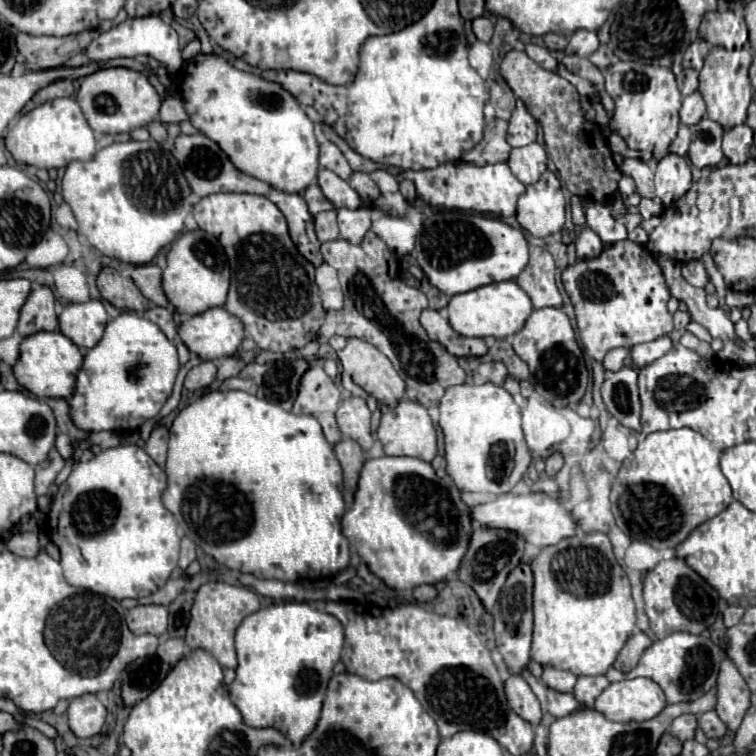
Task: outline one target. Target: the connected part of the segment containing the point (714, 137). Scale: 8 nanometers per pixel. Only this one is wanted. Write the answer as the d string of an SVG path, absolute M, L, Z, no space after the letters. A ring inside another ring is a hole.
M704 116L696 126L692 126L692 142L688 158L696 168L718 166L718 162L724 158L722 126L718 122L712 122L710 118Z

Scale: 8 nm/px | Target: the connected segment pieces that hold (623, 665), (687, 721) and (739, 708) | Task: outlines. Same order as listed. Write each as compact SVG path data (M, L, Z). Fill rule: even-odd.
M634 630L634 634L626 640L624 648L620 650L616 662L614 662L614 668L620 670L620 672L628 672L636 666L640 654L652 644L652 640L642 632L642 630Z
M680 714L672 726L670 726L670 734L684 740L694 738L694 730L696 730L696 716L694 714Z
M724 658L720 666L716 690L718 690L716 712L720 720L728 726L728 730L736 732L750 706L750 690L730 658Z

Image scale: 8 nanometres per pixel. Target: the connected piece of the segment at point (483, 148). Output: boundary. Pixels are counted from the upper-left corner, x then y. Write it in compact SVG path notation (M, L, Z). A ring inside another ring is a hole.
M490 120L484 128L484 138L478 142L468 154L462 156L464 162L476 164L476 166L486 166L486 164L496 164L496 162L506 162L510 154L510 146L506 142L506 120Z

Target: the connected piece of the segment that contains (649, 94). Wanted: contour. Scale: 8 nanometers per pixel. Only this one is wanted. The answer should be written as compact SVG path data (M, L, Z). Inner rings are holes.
M614 62L604 70L606 92L614 100L614 114L610 118L610 130L620 134L628 148L650 152L650 164L658 164L670 150L680 126L680 106L682 94L676 86L670 68L640 64L640 62Z

